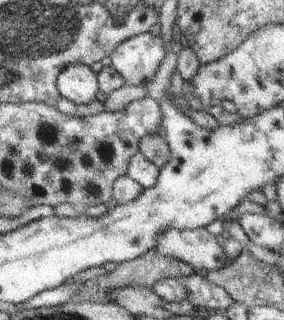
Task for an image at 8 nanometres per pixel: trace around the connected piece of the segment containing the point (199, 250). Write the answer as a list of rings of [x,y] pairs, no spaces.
[[[167,228],[155,237],[153,251],[160,256],[172,257],[186,263],[194,274],[202,277],[204,273],[219,269],[228,263],[214,238],[205,228]]]

